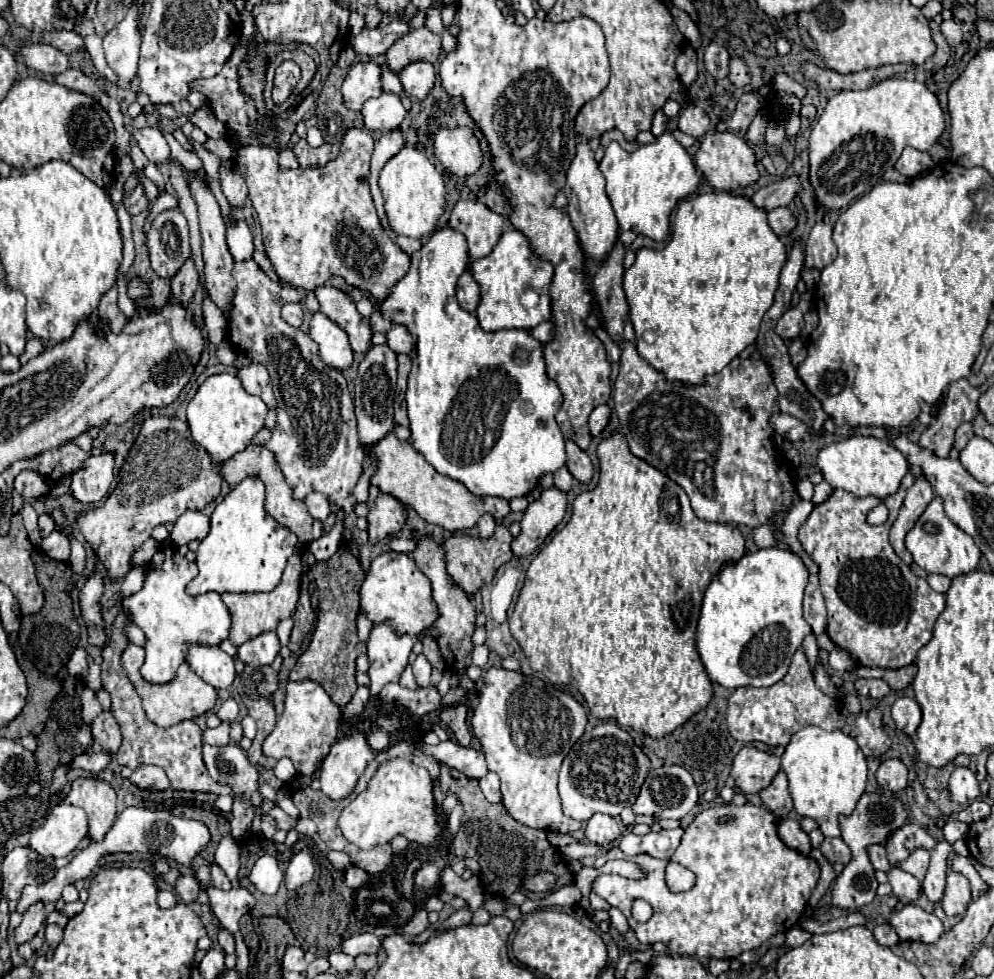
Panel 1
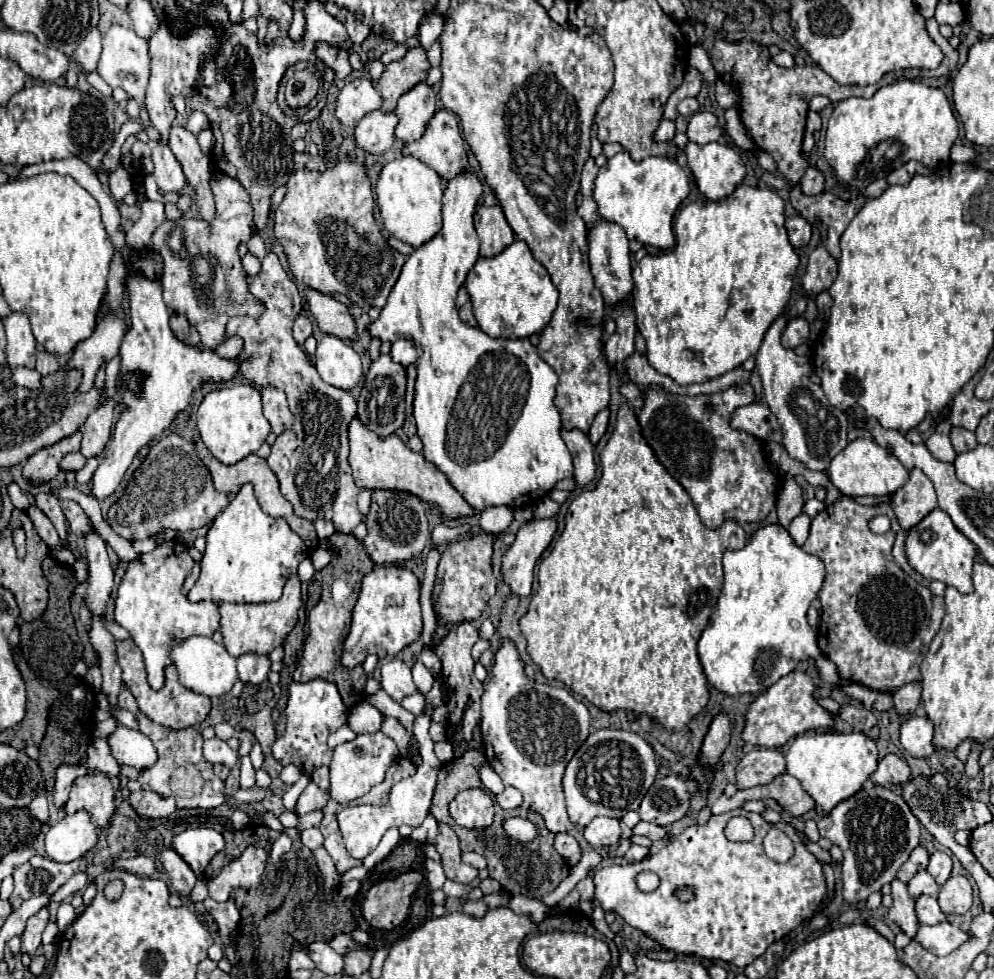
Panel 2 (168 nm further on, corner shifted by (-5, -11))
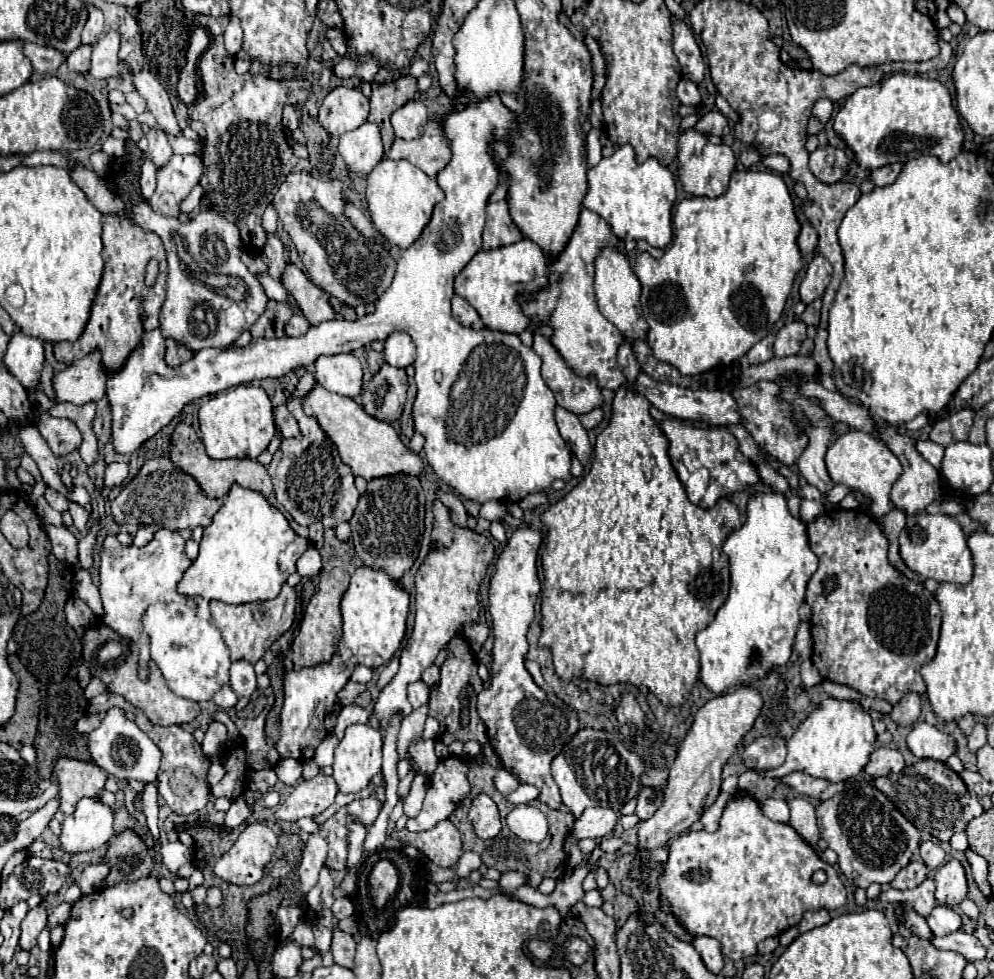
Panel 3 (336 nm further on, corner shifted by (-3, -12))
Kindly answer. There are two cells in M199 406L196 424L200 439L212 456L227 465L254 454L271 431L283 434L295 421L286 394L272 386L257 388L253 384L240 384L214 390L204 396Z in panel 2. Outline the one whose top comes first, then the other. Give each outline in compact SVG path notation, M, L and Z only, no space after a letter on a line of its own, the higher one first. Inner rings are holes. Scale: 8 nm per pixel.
M253 384L214 390L204 396L199 406L196 424L200 439L210 454L222 464L236 464L249 454L254 454L271 433L270 424L263 414L259 388Z
M272 386L259 388L263 403L263 414L274 434L283 434L294 424L294 413L290 411L287 397L282 390Z

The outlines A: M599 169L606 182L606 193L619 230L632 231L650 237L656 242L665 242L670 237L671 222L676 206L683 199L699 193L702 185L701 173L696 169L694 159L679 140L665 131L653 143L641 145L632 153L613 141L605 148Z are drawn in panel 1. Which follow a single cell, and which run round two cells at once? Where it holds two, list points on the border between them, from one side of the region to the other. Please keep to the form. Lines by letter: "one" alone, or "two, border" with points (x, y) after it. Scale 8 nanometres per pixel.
A: one

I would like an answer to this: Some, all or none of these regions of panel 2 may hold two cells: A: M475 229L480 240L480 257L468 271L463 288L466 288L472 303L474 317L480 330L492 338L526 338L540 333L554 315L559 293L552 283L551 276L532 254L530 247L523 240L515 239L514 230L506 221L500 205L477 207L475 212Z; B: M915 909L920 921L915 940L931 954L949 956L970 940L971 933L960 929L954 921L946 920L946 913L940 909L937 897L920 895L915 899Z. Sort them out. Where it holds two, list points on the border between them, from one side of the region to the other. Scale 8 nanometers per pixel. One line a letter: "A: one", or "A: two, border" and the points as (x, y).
A: two, border (515, 240), (496, 254), (489, 257), (480, 257)
B: two, border (947, 921), (933, 925), (920, 924)

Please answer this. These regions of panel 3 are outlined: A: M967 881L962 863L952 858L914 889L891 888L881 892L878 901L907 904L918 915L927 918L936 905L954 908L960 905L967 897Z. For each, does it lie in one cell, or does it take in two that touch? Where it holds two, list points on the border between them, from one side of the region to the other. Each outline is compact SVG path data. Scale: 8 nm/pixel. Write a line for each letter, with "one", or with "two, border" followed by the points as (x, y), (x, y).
A: two, border (931, 874), (934, 883), (934, 898), (937, 904)

